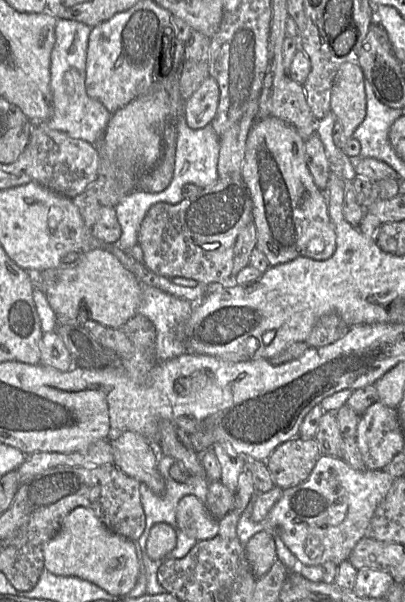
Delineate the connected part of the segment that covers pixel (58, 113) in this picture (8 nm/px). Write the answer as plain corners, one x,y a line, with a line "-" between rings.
58,19
57,20
57,24
55,27
55,44
54,44
53,50
51,52
51,64
50,64
50,73
51,73
50,87
51,87
51,92
52,92
52,108
53,108
52,115
45,122
32,122
32,123
45,123
49,129
61,131
61,132
66,133
71,138
80,139
80,140
90,143
92,145
97,145
98,142
100,141
101,137
104,134
106,126
110,120
111,114
101,102
89,97
87,95
86,88
85,88
86,58
87,58
87,51
88,51
88,39
89,39
89,35
91,33
91,29
92,28
87,26
86,24
75,21
75,20
69,20
69,19

